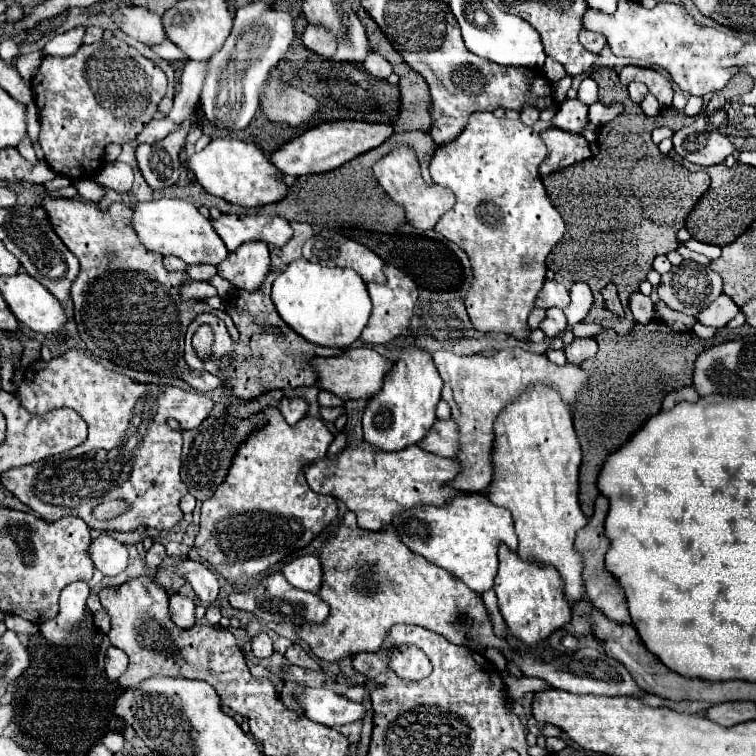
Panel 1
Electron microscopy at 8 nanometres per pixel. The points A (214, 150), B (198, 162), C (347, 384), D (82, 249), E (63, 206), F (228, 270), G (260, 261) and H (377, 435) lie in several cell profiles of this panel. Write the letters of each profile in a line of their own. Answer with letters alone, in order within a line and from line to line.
A B
C
D E
F G
H

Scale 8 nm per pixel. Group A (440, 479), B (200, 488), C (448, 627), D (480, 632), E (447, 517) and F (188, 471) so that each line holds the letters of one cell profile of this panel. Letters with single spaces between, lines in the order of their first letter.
A
B F
C D
E

